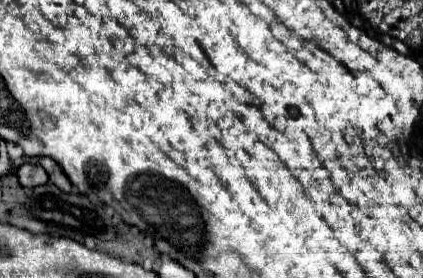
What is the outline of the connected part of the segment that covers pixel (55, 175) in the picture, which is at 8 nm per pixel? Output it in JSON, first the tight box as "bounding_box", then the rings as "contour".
{"bounding_box":[39,158,71,192],"contour":[[[39,158],[39,162],[41,162],[41,166],[47,170],[47,174],[49,174],[49,180],[57,186],[57,188],[61,188],[61,190],[65,190],[65,192],[69,192],[69,188],[71,188],[71,182],[69,182],[69,178],[65,176],[65,172],[61,170],[61,166],[57,164],[57,162],[53,162],[53,158]]]}

